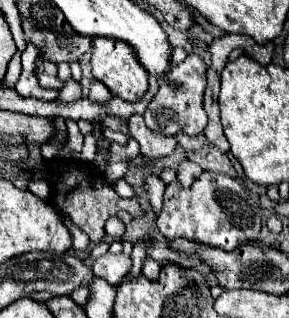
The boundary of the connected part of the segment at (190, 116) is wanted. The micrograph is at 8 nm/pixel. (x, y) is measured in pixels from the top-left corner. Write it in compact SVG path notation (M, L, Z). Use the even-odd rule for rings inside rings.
M188 55L188 59L174 65L170 71L172 73L168 75L168 79L160 79L160 89L148 103L144 121L150 131L162 133L162 135L178 135L178 133L200 135L208 121L206 111L202 107L202 97L206 87L206 65L202 57Z

